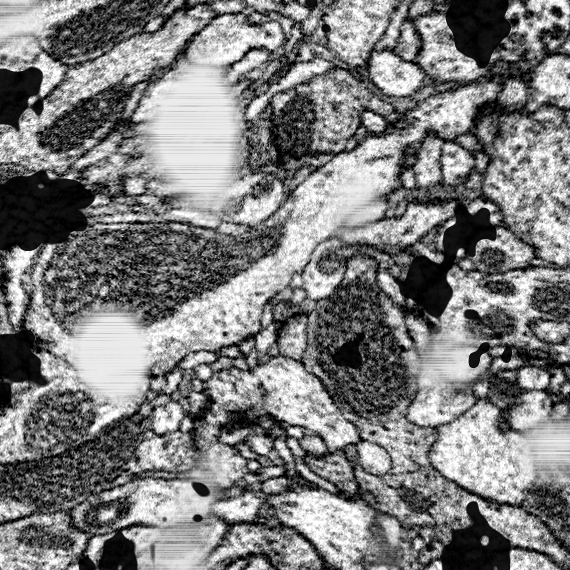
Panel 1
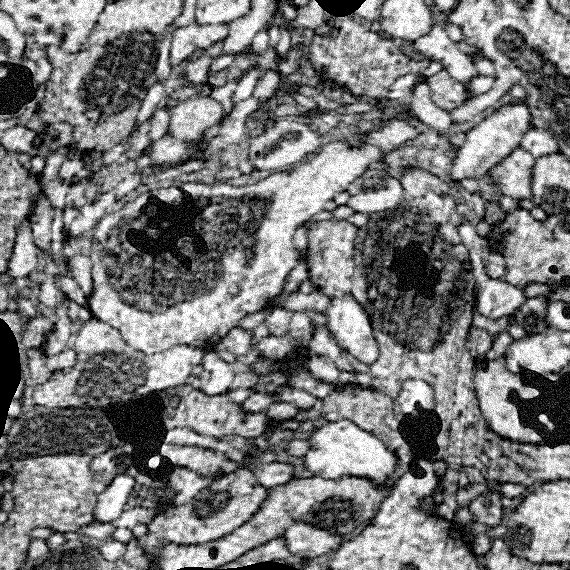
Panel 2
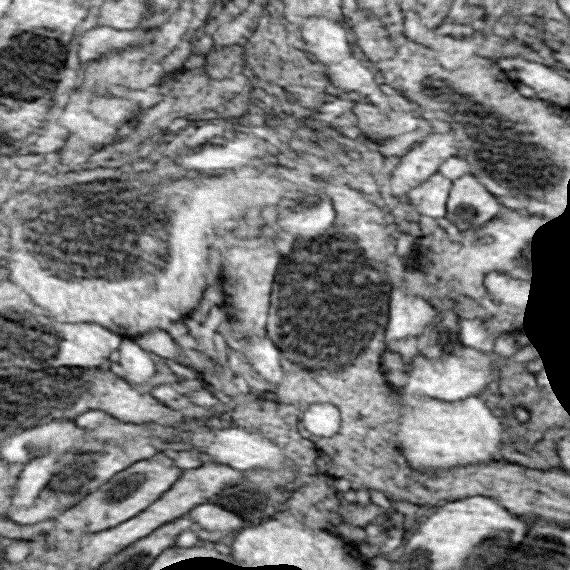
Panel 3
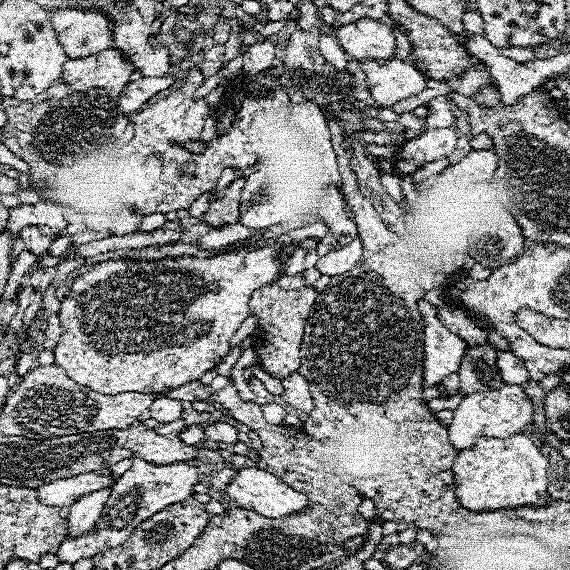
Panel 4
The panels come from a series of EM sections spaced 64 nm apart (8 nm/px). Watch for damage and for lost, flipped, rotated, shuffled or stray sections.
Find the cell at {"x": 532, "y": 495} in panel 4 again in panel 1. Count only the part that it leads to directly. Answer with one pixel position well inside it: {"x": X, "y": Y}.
{"x": 472, "y": 452}

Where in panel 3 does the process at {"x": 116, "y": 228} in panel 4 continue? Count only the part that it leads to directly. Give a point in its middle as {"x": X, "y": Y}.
{"x": 77, "y": 152}

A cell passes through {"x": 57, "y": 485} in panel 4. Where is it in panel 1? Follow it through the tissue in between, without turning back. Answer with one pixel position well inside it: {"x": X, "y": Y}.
{"x": 170, "y": 503}

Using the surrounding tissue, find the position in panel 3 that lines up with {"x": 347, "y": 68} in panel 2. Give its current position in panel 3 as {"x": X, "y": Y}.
{"x": 277, "y": 80}

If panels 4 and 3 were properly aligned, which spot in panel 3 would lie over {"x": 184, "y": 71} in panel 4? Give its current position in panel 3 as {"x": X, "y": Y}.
{"x": 144, "y": 28}

